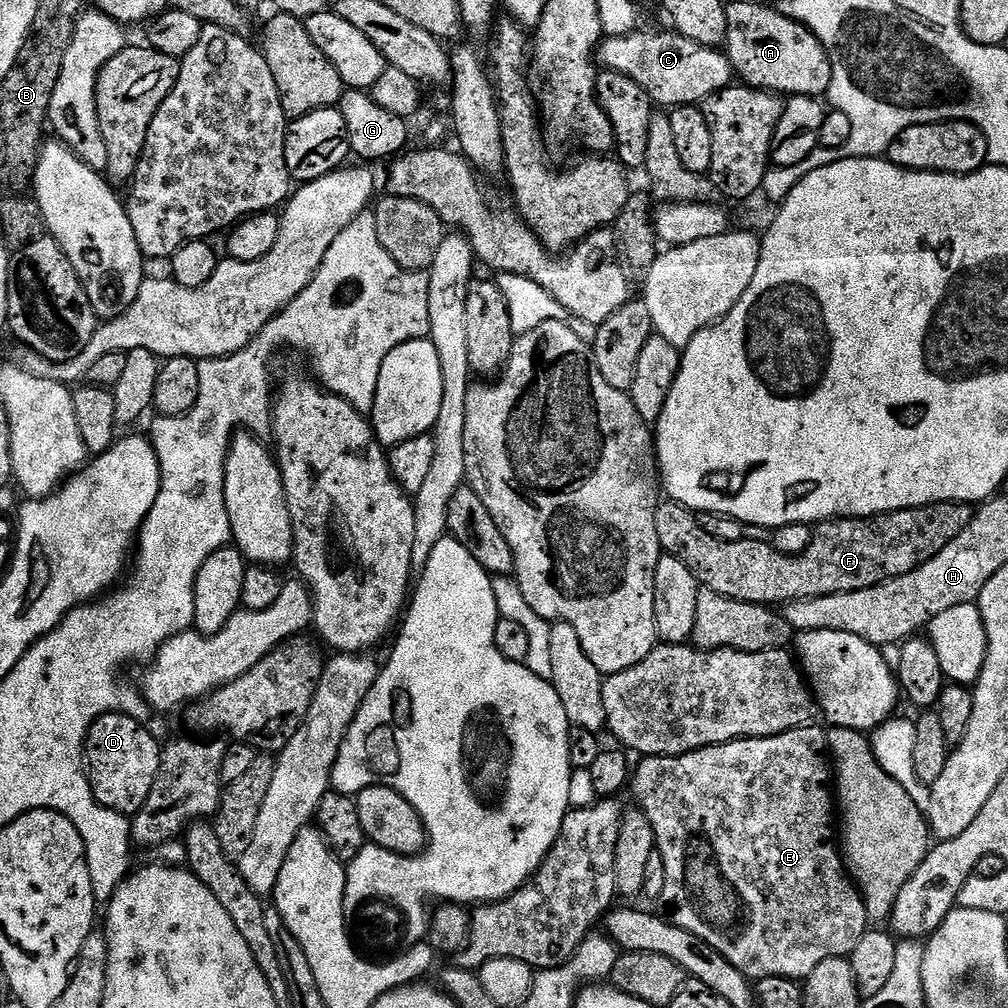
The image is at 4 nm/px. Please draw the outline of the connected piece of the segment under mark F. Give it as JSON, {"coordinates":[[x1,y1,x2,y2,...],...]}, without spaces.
{"coordinates":[[664,502,661,503,660,507,656,509,656,517,654,518,654,526,658,526,658,542,660,543,661,549,667,555,673,556,674,558,678,558,678,562,682,562,686,567,690,570,690,574,694,574,694,578,700,581,701,585,705,588,709,588,710,590,714,590,718,594,722,594,726,598,734,598,735,600,744,600,747,604,762,604,765,606,783,606,794,600,805,600,806,598,818,598,819,596,825,596,826,594,842,594,843,592,853,592,854,590,866,590,870,586,874,586,875,584,881,584,882,582,886,582,887,580,892,580,896,576,901,576,902,574,910,574,910,570,914,570,918,566,922,566,927,562,930,558,934,558,934,554,938,554,945,546,947,546,950,542,954,542,954,538,958,538,958,534,962,534,962,530,966,530,966,526,972,520,973,509,969,507,967,504,954,504,951,502,945,502,943,504,927,504,926,506,922,506,921,508,907,508,906,510,898,510,897,512,883,512,881,516,858,516,855,518,841,518,839,520,826,520,823,521,815,527,812,528,812,540,809,542,809,545,806,546,804,552,802,553,794,553,794,555,790,555,788,553,780,553,772,547,771,544,763,544,762,542,756,541,748,541,748,540,739,540,738,542,722,542,721,540,715,540,714,538,710,538,710,534,706,534,706,530,702,530,702,526,698,526,698,522,696,521,697,513,693,512,691,508,686,508,682,504,677,504,675,502]]}

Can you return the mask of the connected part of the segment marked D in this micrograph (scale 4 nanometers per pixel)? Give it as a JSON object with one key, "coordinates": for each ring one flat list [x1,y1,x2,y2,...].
{"coordinates":[[106,712,92,723,88,737,84,740,84,766,94,798,102,806,129,818,135,816,138,810,142,810,146,798,150,798,150,790,160,769,161,741,156,741,144,727,141,721,132,716,125,716,122,712]]}

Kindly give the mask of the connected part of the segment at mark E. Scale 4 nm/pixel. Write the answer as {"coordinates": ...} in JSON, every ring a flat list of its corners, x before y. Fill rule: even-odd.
{"coordinates":[[805,726,795,728,794,730,786,730,777,736,754,736,751,738,741,738,739,740,731,740,725,744,715,744,714,746,706,746,699,748,693,752,683,752,680,756,645,756,639,762,640,765,635,765,634,775,630,780,631,791,636,791,639,807,647,812,650,822,654,826,654,834,656,835,656,847,662,854,663,862,666,865,666,886,659,898,659,905,664,906,670,913,668,918,672,924,678,926,682,930,690,930,690,934,694,934,698,938,702,938,710,946,719,948,722,958,726,958,726,962,730,962,730,966,738,966,738,970,742,970,742,974,748,977,749,980,755,982,762,978,770,978,771,976,785,976,788,980,797,982,803,981,812,973,814,966,818,966,818,962,826,962,826,958,831,956,851,957,854,946,858,946,858,938,862,938,862,934,869,931,870,921,866,914,866,906,863,898,860,897,860,891,852,883,851,876,848,875,847,868,844,867,844,858,841,849,838,847,838,816,834,811,834,768,830,763,830,753,828,751,828,733,822,727]]}

